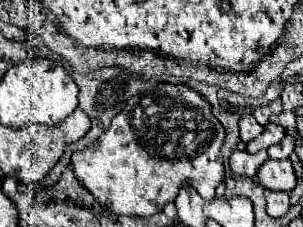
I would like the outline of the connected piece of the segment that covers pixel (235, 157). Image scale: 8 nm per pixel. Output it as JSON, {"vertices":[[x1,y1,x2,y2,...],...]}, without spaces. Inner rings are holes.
{"vertices":[[234,151,230,155,230,169,236,173,236,175,242,175,242,177,254,177,258,167,268,159,268,153,266,151,258,151,254,155,246,153,246,151]]}

